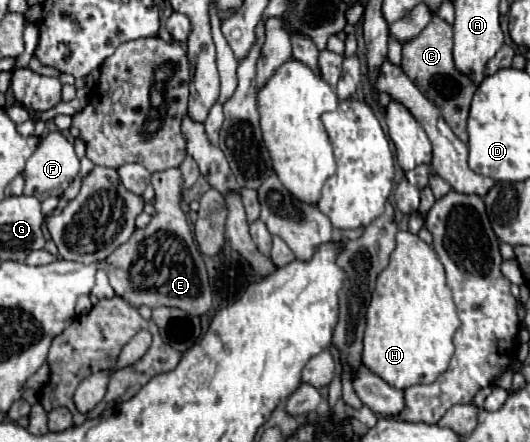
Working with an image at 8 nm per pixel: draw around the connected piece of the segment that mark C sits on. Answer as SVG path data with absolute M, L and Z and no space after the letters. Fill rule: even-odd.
M434 16L434 20L412 40L402 44L402 70L406 72L406 76L410 76L410 80L418 86L420 92L424 92L424 96L430 102L444 102L440 106L440 112L446 120L446 124L452 128L452 132L460 138L460 140L468 140L466 134L466 120L468 120L468 112L470 112L470 102L472 102L472 94L476 92L476 84L462 72L458 72L454 68L454 56L452 56L452 26L446 24L442 18Z

